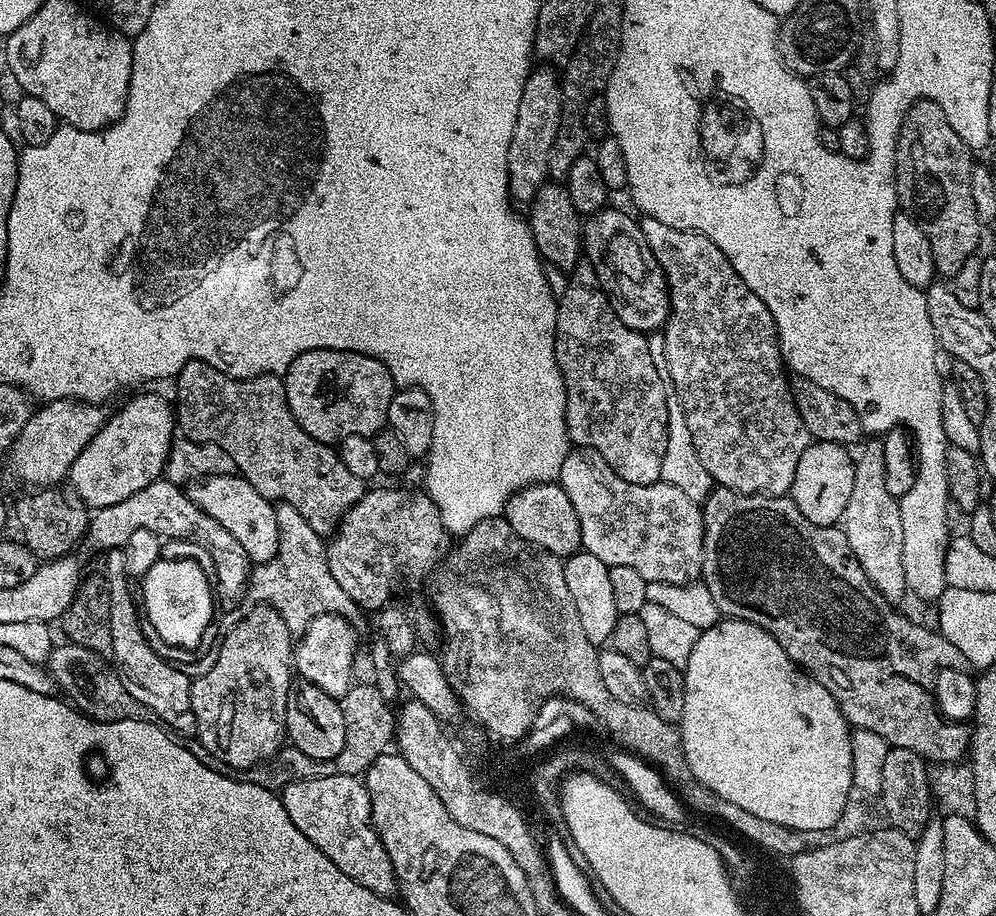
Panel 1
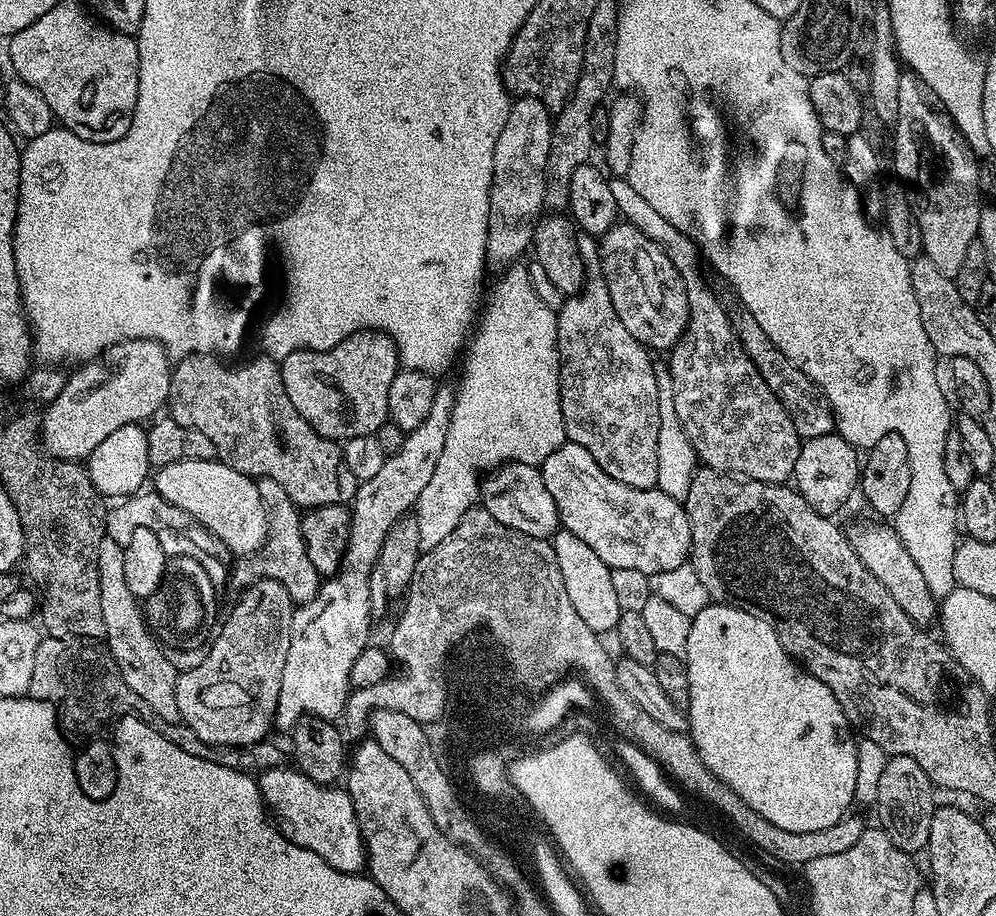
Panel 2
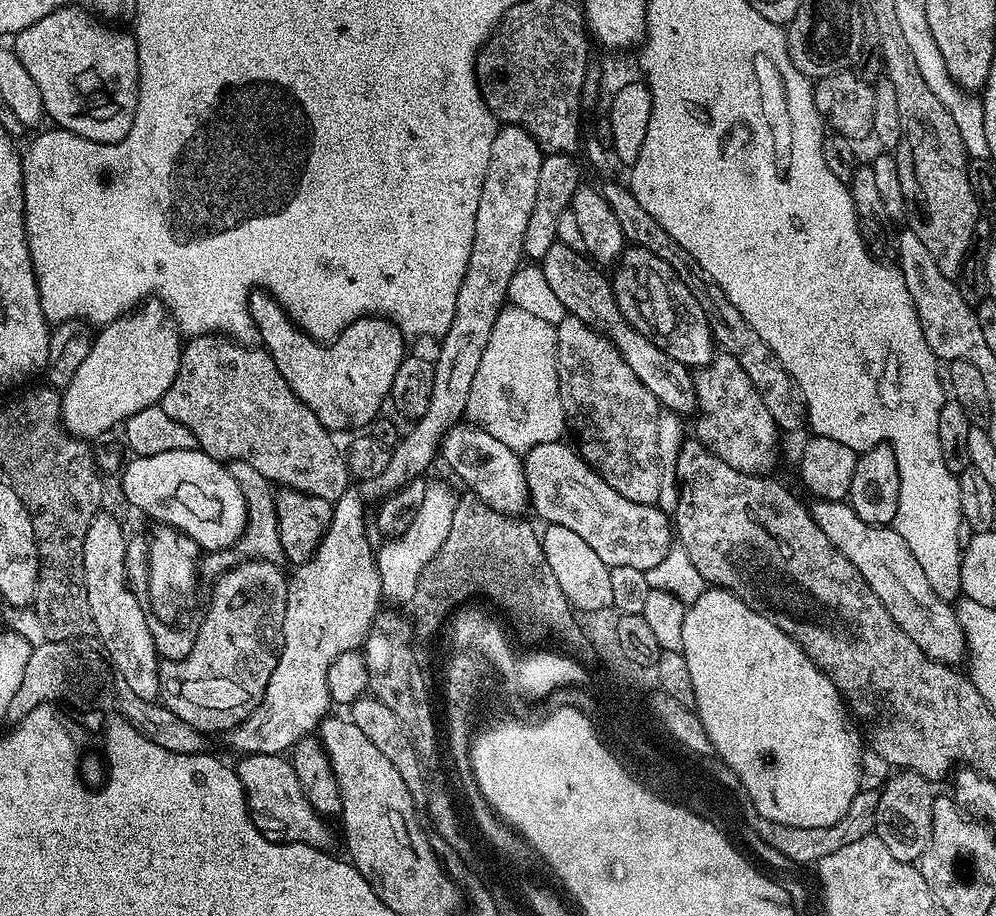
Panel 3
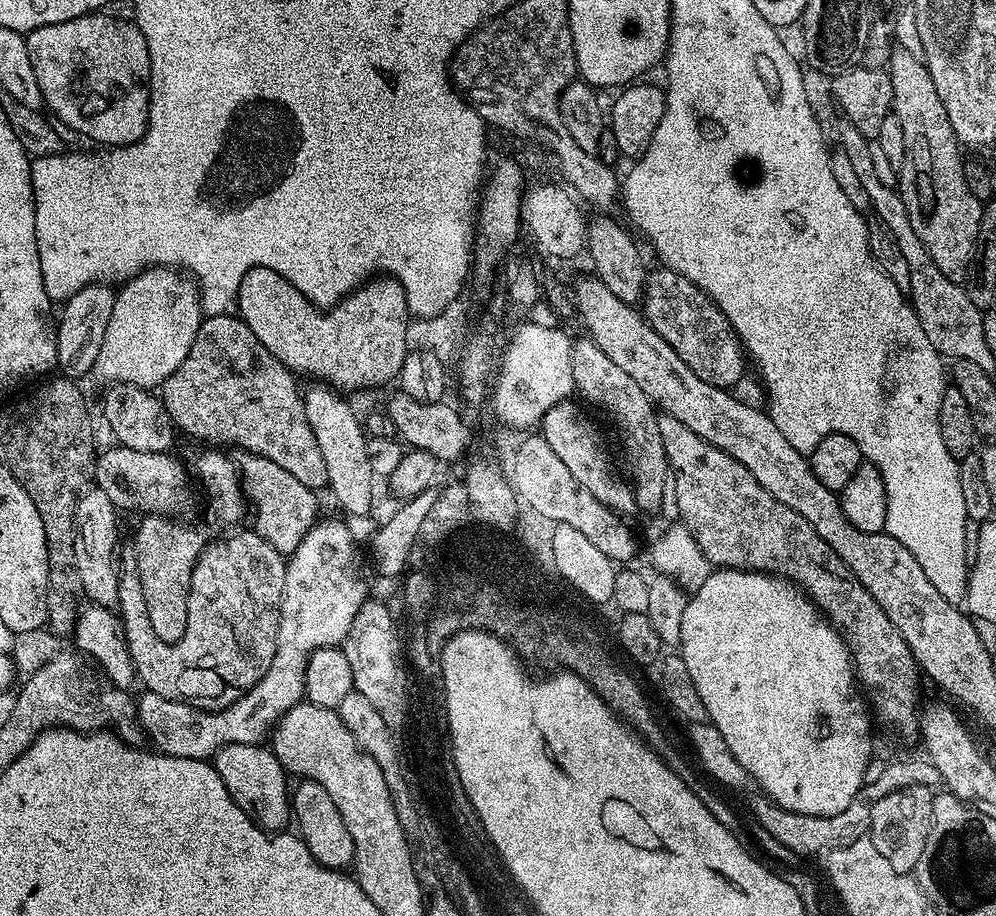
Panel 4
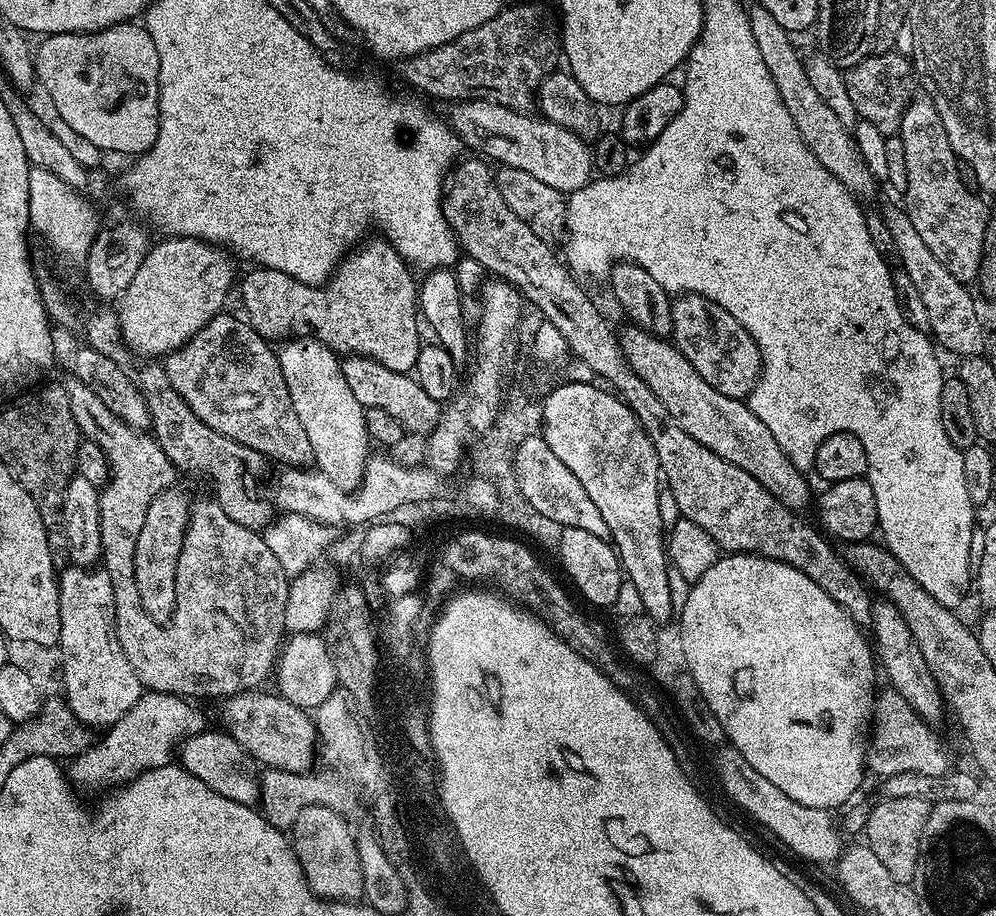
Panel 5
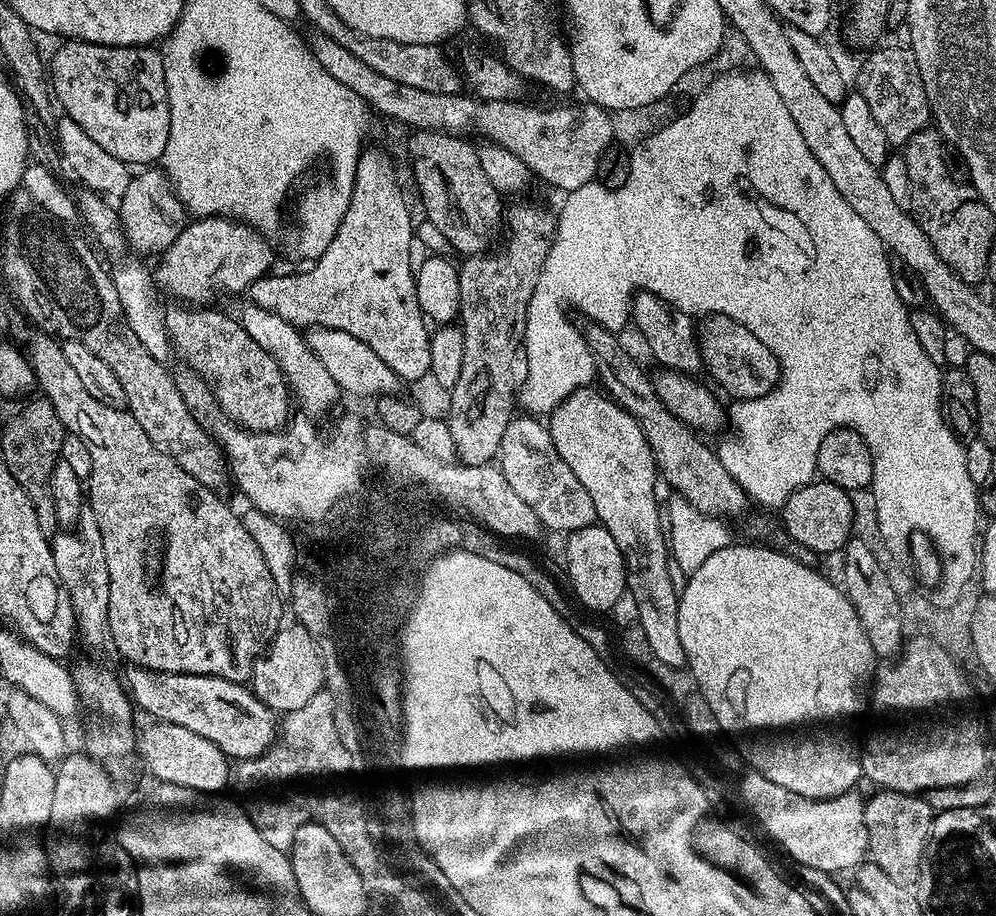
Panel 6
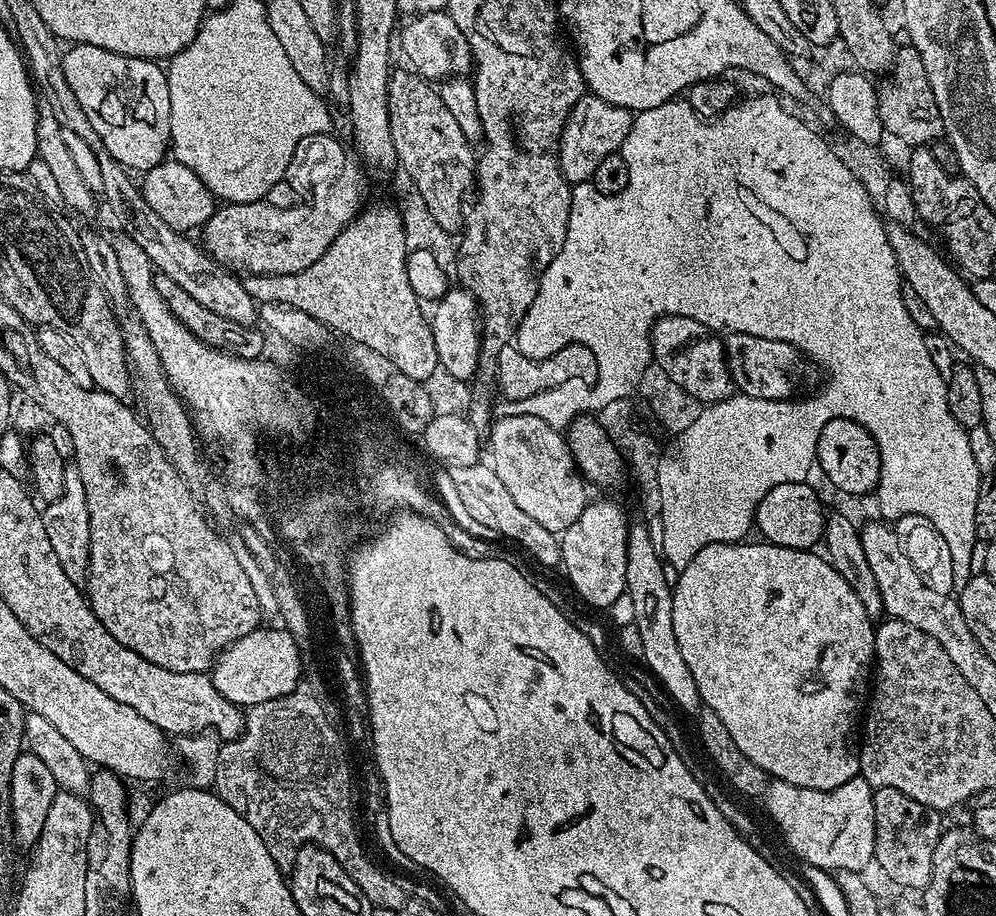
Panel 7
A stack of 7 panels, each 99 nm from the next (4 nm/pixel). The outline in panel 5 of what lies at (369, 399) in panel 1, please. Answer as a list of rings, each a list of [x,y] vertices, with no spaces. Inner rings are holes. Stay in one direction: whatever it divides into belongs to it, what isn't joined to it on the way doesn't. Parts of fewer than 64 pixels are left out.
[[[367,240],[353,247],[321,285],[303,284],[273,268],[253,267],[238,284],[248,323],[269,342],[312,337],[337,354],[365,356],[382,362],[386,370],[411,373],[422,347],[416,321],[418,280],[387,240]]]

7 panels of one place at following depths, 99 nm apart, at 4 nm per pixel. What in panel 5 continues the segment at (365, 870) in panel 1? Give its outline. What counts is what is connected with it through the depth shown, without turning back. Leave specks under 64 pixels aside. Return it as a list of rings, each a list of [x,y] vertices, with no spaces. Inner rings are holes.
[[[205,730],[185,740],[178,748],[178,763],[181,768],[194,774],[194,778],[206,782],[210,790],[222,794],[222,798],[230,798],[230,802],[255,805],[259,801],[261,773],[256,761],[223,730]]]

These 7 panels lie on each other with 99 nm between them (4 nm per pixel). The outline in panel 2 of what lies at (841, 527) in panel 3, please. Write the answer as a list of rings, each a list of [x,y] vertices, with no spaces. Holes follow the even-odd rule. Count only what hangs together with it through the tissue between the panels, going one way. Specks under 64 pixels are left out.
[[[878,522],[882,524],[870,525],[870,524],[852,524],[847,525],[846,531],[848,533],[848,541],[850,546],[854,546],[854,554],[858,554],[858,558],[862,558],[862,562],[866,566],[866,570],[870,570],[870,574],[874,574],[874,578],[878,578],[878,582],[882,582],[882,586],[886,586],[886,590],[890,590],[891,596],[894,597],[894,602],[898,602],[898,606],[902,606],[902,610],[906,610],[906,614],[911,618],[911,620],[921,626],[928,626],[928,623],[935,621],[938,616],[938,598],[934,594],[930,594],[930,589],[926,587],[926,578],[922,578],[922,570],[918,570],[918,565],[914,563],[914,558],[910,558],[910,550],[906,550],[906,546],[902,546],[902,538],[896,532],[895,527],[886,525],[887,523]]]

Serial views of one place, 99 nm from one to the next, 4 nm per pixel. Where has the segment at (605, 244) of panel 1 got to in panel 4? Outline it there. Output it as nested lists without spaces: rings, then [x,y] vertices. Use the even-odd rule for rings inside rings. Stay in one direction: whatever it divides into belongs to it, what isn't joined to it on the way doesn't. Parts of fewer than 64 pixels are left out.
[[[656,266],[653,272],[651,269],[647,273],[644,282],[642,311],[648,325],[674,346],[678,358],[682,358],[702,382],[710,382],[715,388],[735,389],[735,384],[744,376],[745,349],[722,309],[700,291],[698,284],[691,284],[673,268]]]

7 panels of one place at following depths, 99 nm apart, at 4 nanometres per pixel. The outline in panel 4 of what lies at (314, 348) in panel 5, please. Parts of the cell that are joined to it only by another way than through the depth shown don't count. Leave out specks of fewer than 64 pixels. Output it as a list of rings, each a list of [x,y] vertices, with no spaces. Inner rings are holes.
[[[322,382],[310,385],[303,393],[307,421],[318,439],[318,448],[325,459],[328,488],[331,489],[339,504],[349,515],[366,515],[373,511],[374,483],[376,477],[370,467],[369,454],[366,453],[368,438],[361,417],[350,406],[347,397]]]

